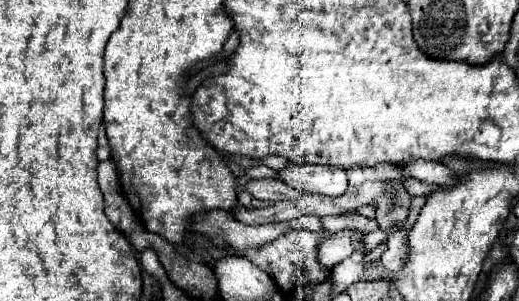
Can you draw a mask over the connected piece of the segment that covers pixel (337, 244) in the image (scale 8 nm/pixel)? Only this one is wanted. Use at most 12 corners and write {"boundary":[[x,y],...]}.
{"boundary":[[349,230],[319,242],[319,264],[333,268],[353,254]]}

